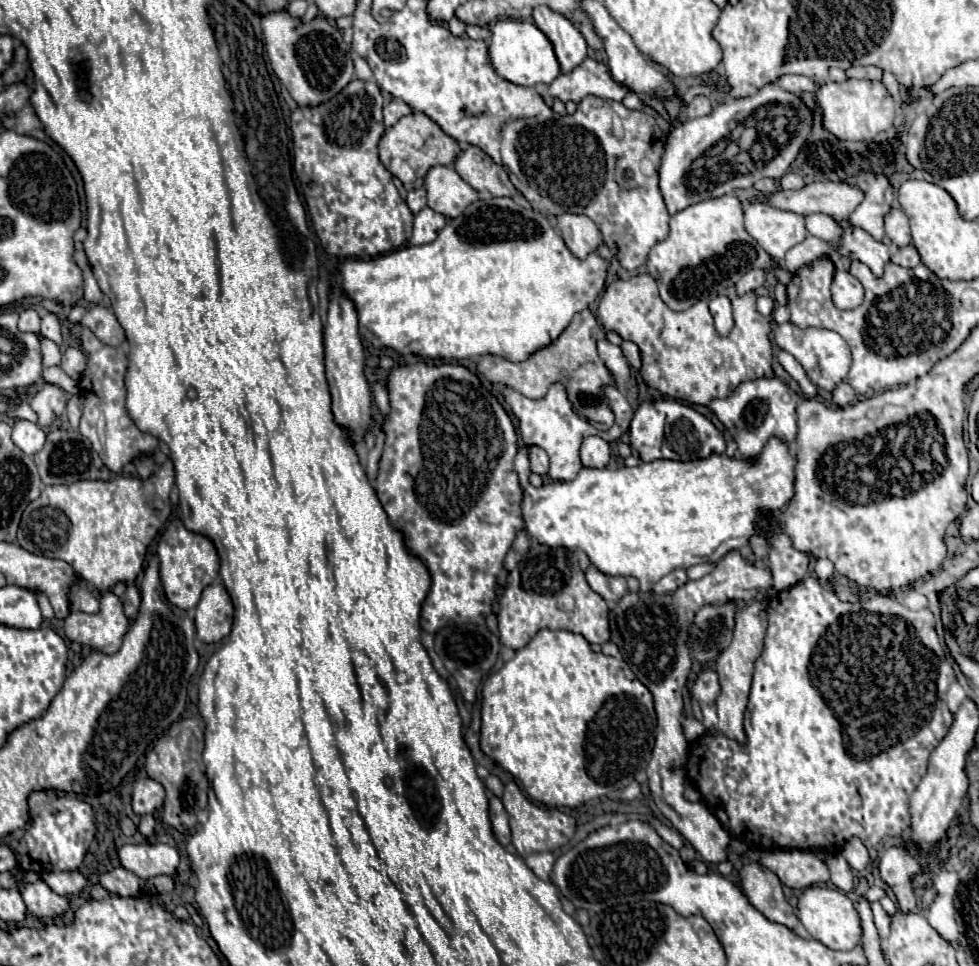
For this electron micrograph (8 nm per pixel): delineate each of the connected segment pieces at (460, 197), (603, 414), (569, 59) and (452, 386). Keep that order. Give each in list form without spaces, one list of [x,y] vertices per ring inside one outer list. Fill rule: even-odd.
[[[432,167],[424,177],[424,189],[428,197],[428,207],[446,215],[458,217],[470,203],[478,199],[476,189],[472,189],[452,167]]]
[[[584,309],[572,317],[570,325],[560,333],[560,337],[556,341],[552,341],[550,345],[532,353],[526,361],[512,363],[504,357],[482,355],[478,359],[478,371],[488,381],[512,387],[514,391],[518,391],[530,399],[540,399],[542,395],[546,395],[550,383],[564,381],[566,389],[570,393],[568,399],[570,399],[574,411],[578,415],[586,417],[588,421],[604,423],[604,425],[598,425],[598,429],[608,431],[614,423],[614,413],[610,411],[606,397],[602,395],[602,385],[612,385],[614,379],[612,379],[610,371],[606,369],[604,361],[598,359],[598,353],[596,353],[596,331],[598,329],[600,329],[600,325],[598,325],[596,317],[590,313],[590,309]],[[562,371],[564,371],[564,377],[562,377]]]
[[[536,7],[534,23],[550,39],[562,73],[570,73],[588,57],[584,37],[566,17],[550,11],[548,7]]]
[[[416,363],[416,365],[404,365],[396,367],[388,379],[388,395],[390,395],[390,413],[384,417],[384,431],[386,431],[386,445],[384,453],[380,459],[380,475],[374,483],[376,495],[388,515],[390,525],[404,535],[406,547],[416,555],[418,559],[424,561],[428,567],[432,587],[426,595],[426,601],[422,605],[420,613],[420,625],[428,633],[436,633],[442,627],[446,627],[446,621],[454,623],[474,623],[474,625],[484,625],[486,617],[492,611],[492,603],[496,599],[496,585],[506,585],[506,571],[504,571],[504,557],[508,549],[512,547],[512,541],[516,533],[522,529],[522,487],[518,483],[518,475],[514,471],[514,457],[518,453],[518,437],[514,431],[514,425],[504,411],[504,407],[492,397],[480,383],[480,379],[470,373],[466,367],[460,365],[426,365],[426,363]]]

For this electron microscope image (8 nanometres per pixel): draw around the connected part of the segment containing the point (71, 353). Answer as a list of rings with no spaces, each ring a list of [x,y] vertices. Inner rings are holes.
[[[68,347],[62,355],[62,369],[72,377],[72,379],[80,379],[80,375],[86,369],[86,357],[80,351],[80,347]]]

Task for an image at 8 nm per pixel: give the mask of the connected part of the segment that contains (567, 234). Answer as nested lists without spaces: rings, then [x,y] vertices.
[[[566,213],[556,219],[556,227],[560,229],[570,253],[578,259],[584,259],[586,255],[594,253],[602,243],[602,235],[598,227],[586,215]]]

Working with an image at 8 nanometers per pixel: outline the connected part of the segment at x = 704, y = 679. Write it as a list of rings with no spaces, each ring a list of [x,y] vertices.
[[[704,669],[692,687],[692,697],[704,707],[704,705],[714,705],[718,695],[720,695],[718,675],[710,669]]]

